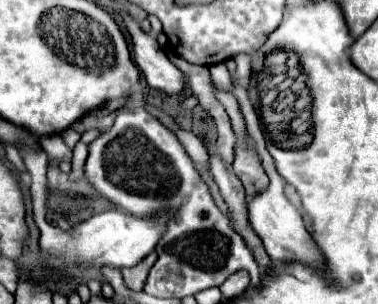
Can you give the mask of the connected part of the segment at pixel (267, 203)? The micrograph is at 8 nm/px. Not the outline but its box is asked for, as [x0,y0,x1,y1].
[233,86,323,268]

